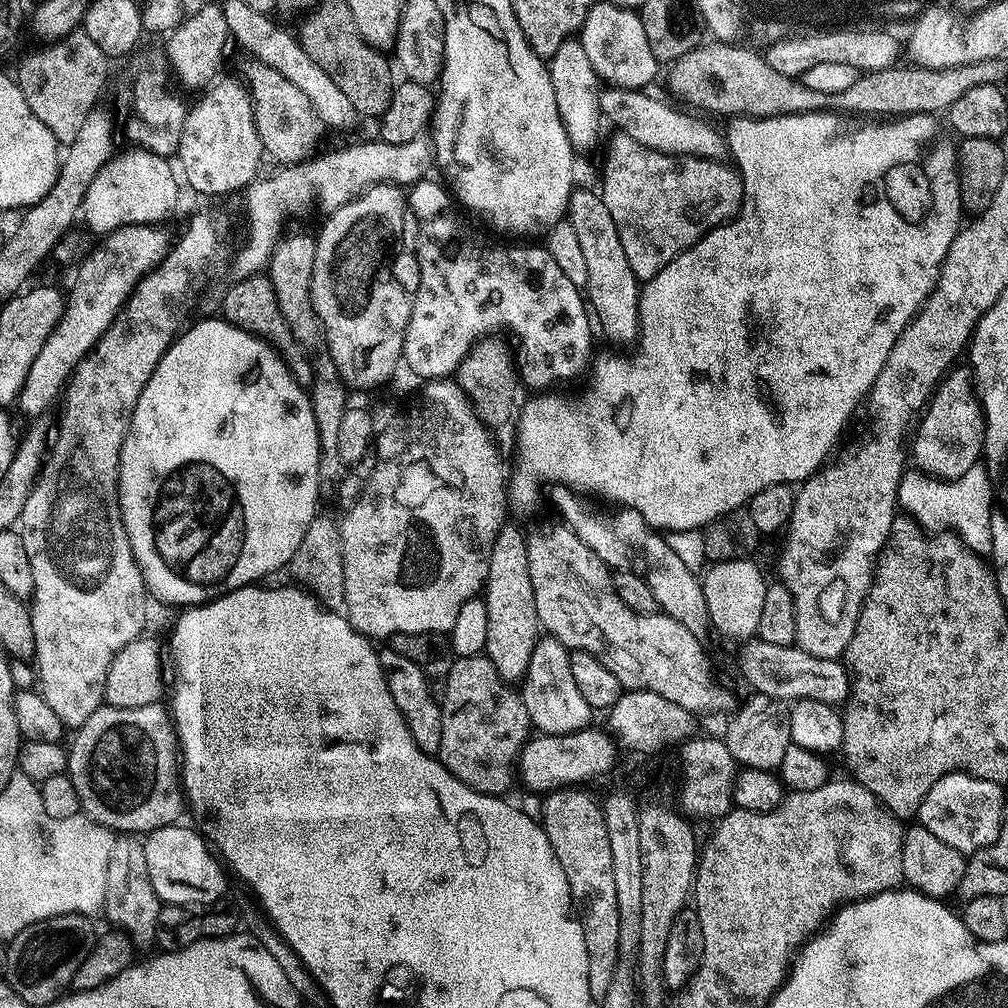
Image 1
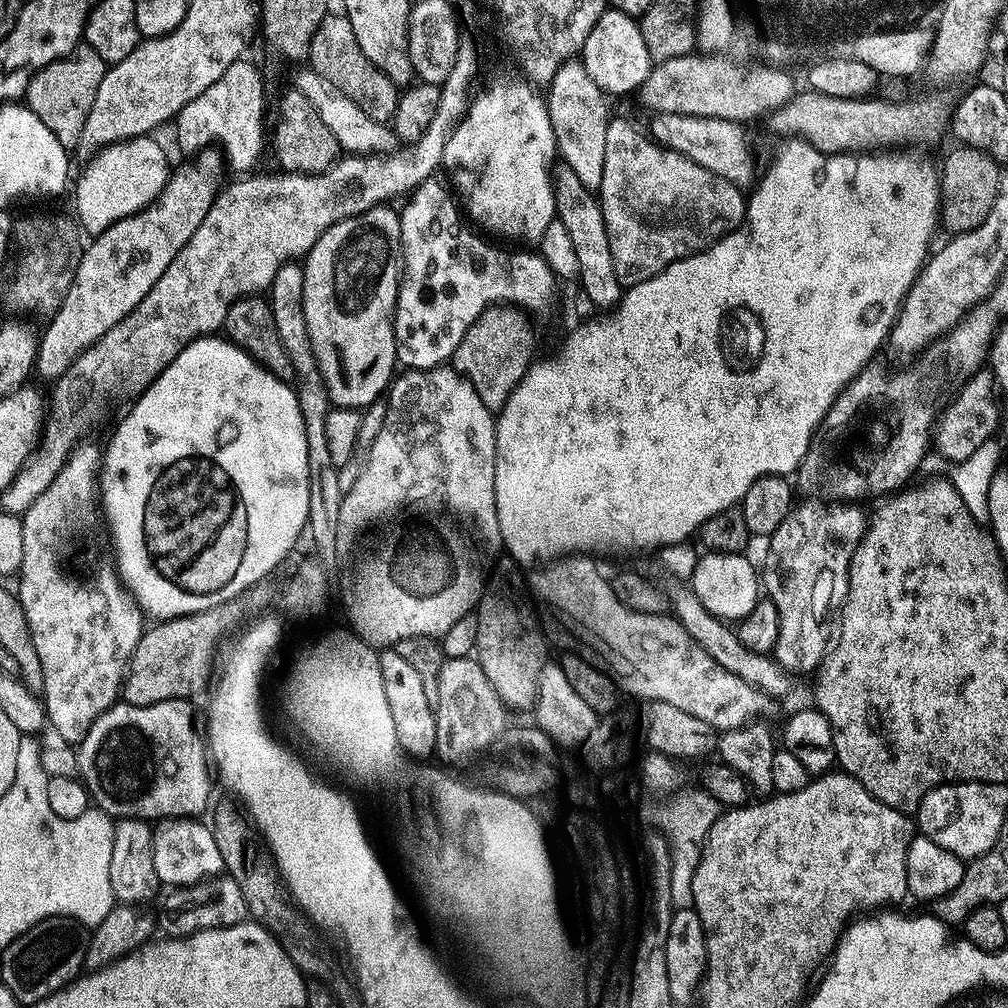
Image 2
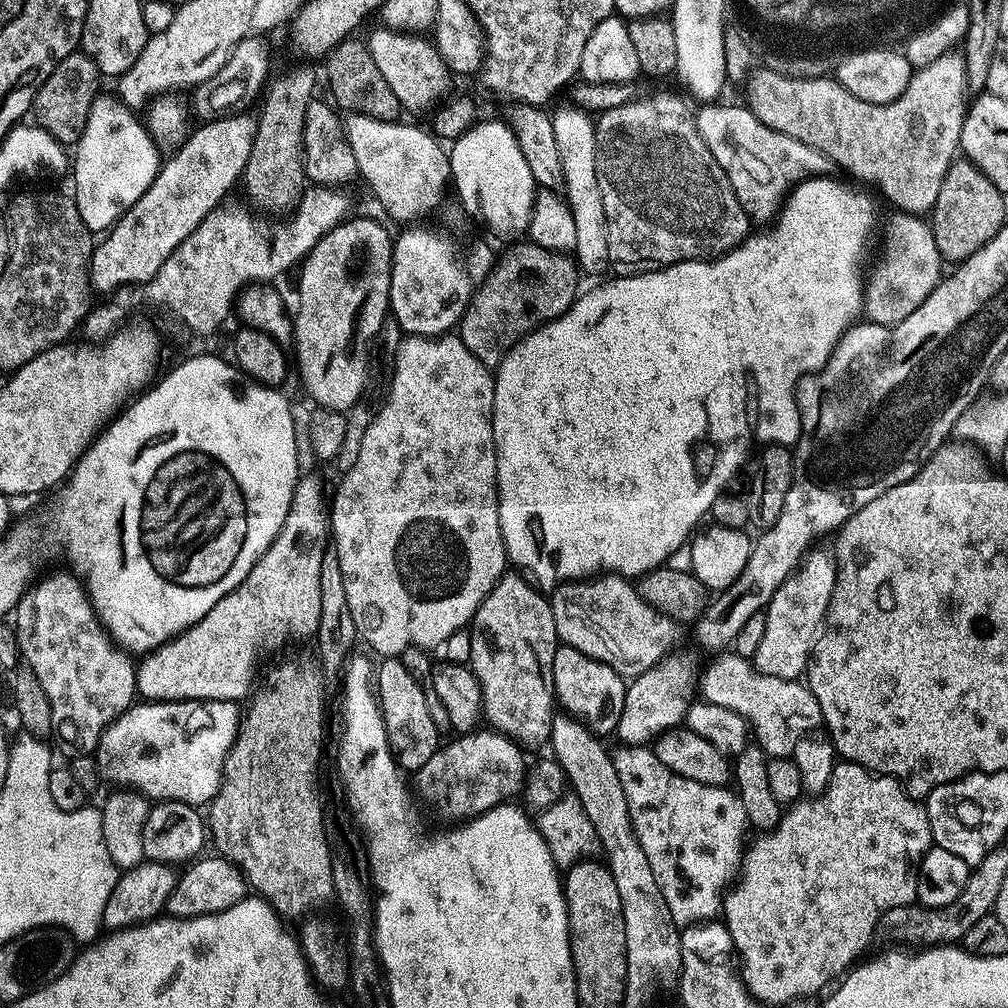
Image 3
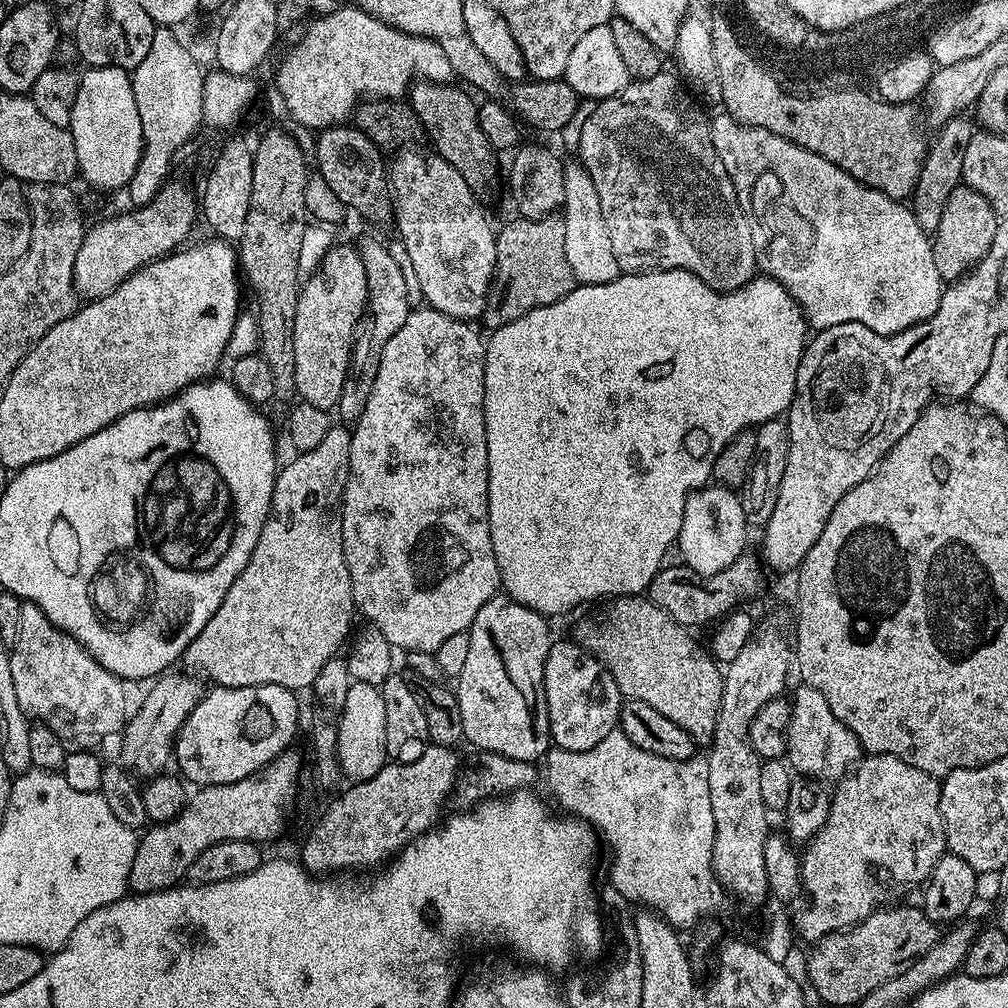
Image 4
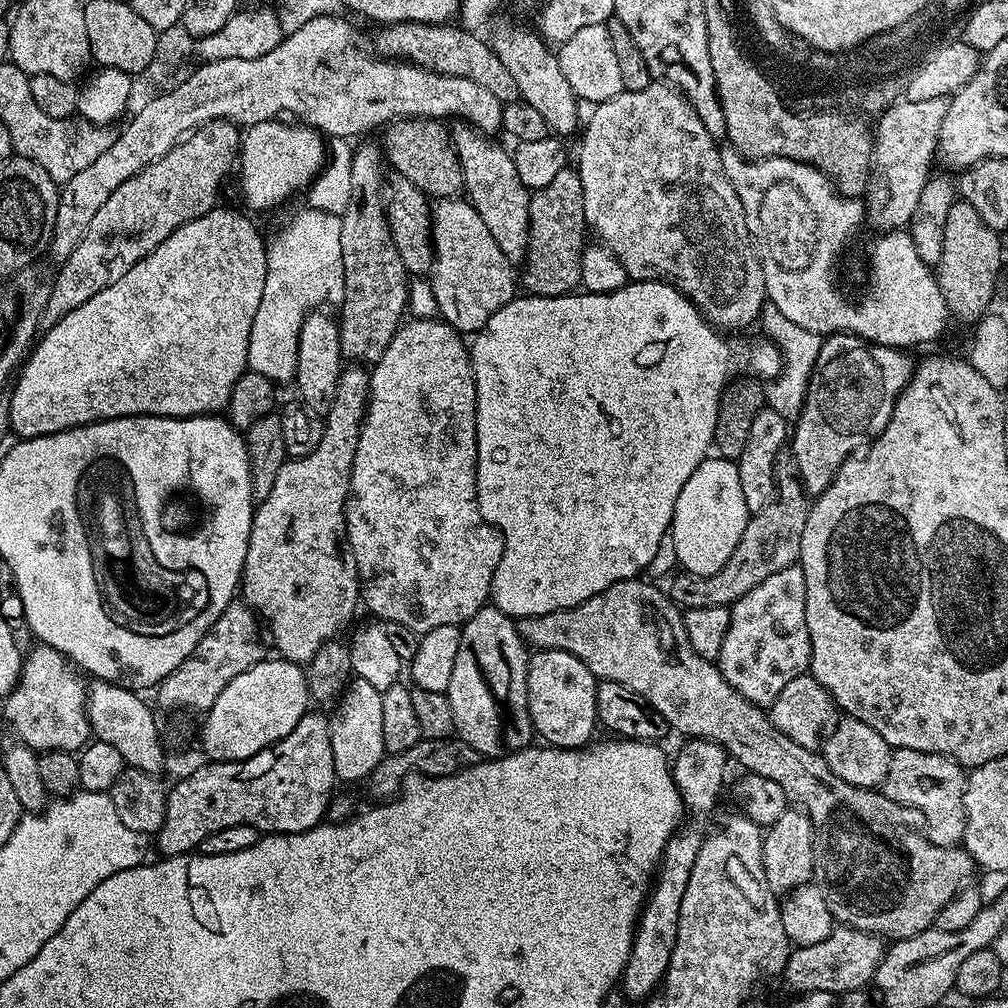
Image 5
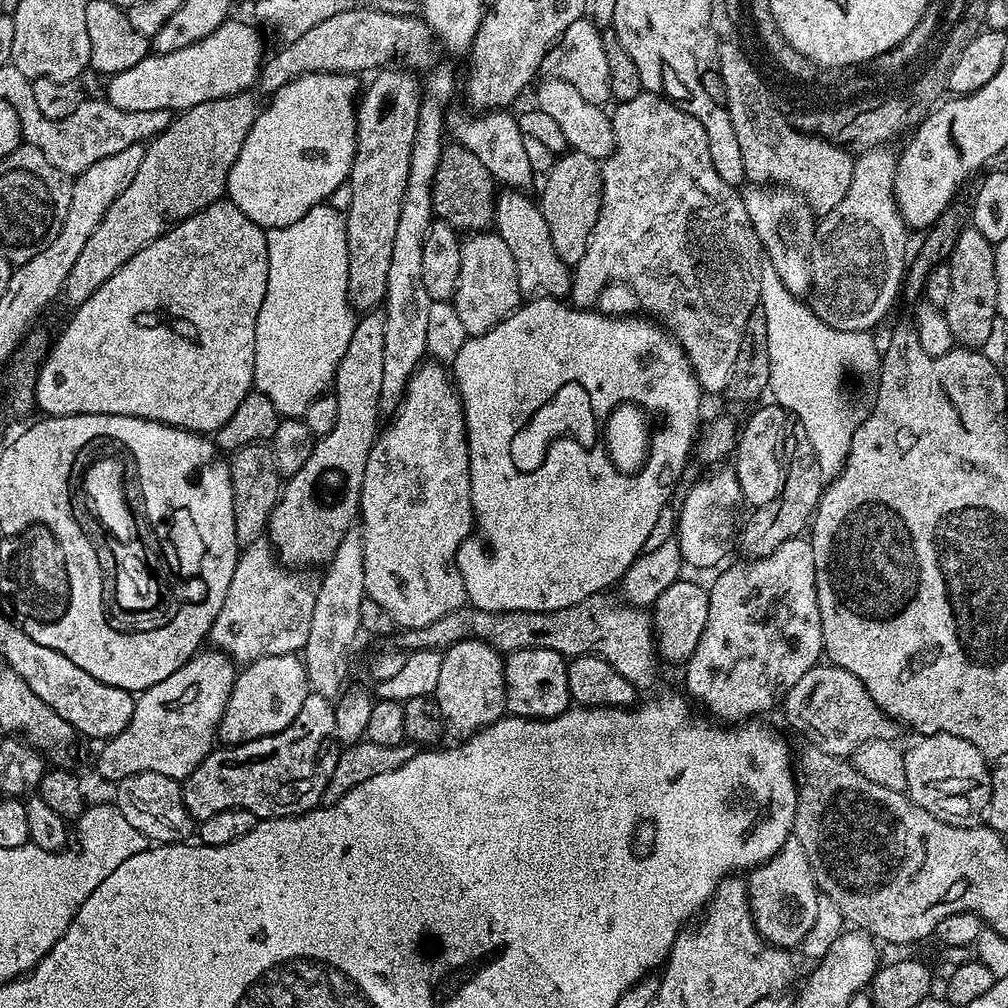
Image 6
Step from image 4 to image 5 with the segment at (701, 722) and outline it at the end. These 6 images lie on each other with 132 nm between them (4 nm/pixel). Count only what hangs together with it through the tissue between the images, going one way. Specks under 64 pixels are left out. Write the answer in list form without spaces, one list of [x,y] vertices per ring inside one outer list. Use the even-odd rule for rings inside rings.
[[[644,578],[614,582],[614,586],[610,586],[602,594],[594,594],[594,598],[590,598],[573,608],[554,610],[550,614],[519,617],[516,620],[516,629],[529,649],[562,650],[566,654],[574,654],[574,658],[578,658],[578,662],[583,662],[595,674],[597,681],[609,680],[610,682],[618,682],[622,686],[626,686],[630,690],[642,694],[642,698],[646,698],[646,702],[650,702],[650,706],[654,706],[654,710],[658,710],[658,714],[662,714],[662,718],[673,733],[681,732],[684,738],[696,737],[698,739],[713,740],[714,743],[718,743],[724,747],[729,757],[735,763],[737,760],[742,767],[748,768],[744,770],[747,770],[751,775],[761,776],[770,782],[778,782],[778,786],[782,786],[785,798],[793,805],[799,806],[808,815],[812,823],[812,829],[814,830],[814,870],[812,874],[815,884],[822,890],[822,894],[830,906],[833,921],[850,928],[857,928],[863,932],[875,932],[877,936],[887,938],[892,942],[905,940],[914,934],[924,932],[927,928],[933,927],[936,923],[938,910],[942,910],[942,906],[946,906],[946,902],[950,902],[950,898],[954,898],[956,893],[971,881],[968,879],[972,876],[972,868],[974,869],[972,855],[964,851],[963,847],[960,846],[943,848],[937,844],[930,843],[923,831],[915,832],[912,829],[915,824],[919,825],[922,820],[920,813],[915,808],[907,808],[905,804],[891,800],[889,796],[884,795],[883,791],[870,788],[855,788],[854,786],[850,786],[850,782],[842,782],[842,778],[838,778],[838,774],[834,774],[834,770],[830,770],[830,766],[824,761],[824,757],[819,751],[807,748],[806,746],[798,746],[798,742],[793,742],[790,738],[786,738],[786,734],[782,734],[782,730],[778,730],[772,725],[771,715],[763,707],[752,704],[741,693],[736,692],[730,682],[723,677],[723,674],[713,661],[703,660],[696,653],[694,646],[690,642],[690,638],[686,634],[686,626],[684,625],[681,609],[672,603],[672,598],[668,595],[667,591],[660,589],[659,592],[654,585],[647,584],[647,582],[652,583]]]

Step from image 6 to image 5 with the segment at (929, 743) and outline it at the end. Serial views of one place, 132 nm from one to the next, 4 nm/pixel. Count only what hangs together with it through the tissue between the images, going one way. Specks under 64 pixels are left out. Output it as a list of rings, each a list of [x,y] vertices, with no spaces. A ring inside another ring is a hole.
[[[893,748],[890,770],[884,779],[882,791],[891,800],[905,804],[907,808],[915,808],[920,813],[930,843],[943,848],[954,848],[964,838],[965,779],[965,769],[948,756],[922,750]]]

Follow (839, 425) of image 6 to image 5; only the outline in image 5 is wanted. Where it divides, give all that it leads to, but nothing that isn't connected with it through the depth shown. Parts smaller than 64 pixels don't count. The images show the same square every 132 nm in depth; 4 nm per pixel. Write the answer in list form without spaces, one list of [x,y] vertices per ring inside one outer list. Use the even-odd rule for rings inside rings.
[[[765,303],[764,309],[760,312],[758,324],[759,327],[764,327],[763,335],[771,339],[780,355],[784,357],[780,373],[767,385],[767,407],[778,410],[778,414],[782,414],[782,418],[786,418],[788,421],[795,421],[796,417],[800,415],[800,407],[804,404],[804,395],[820,353],[821,333],[802,330],[802,326],[790,322],[790,318],[785,318],[782,310],[778,310],[778,306],[770,303]]]

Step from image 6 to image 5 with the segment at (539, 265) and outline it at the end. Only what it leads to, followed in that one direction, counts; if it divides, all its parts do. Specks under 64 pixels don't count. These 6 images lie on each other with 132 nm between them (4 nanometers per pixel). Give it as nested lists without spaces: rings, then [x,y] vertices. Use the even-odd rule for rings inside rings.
[[[463,122],[451,125],[452,142],[462,166],[464,192],[472,208],[478,210],[478,218],[486,222],[486,230],[498,242],[498,250],[506,254],[512,265],[523,265],[528,254],[528,207],[532,192],[518,178],[518,166],[514,166],[512,152],[495,144],[479,128]]]

